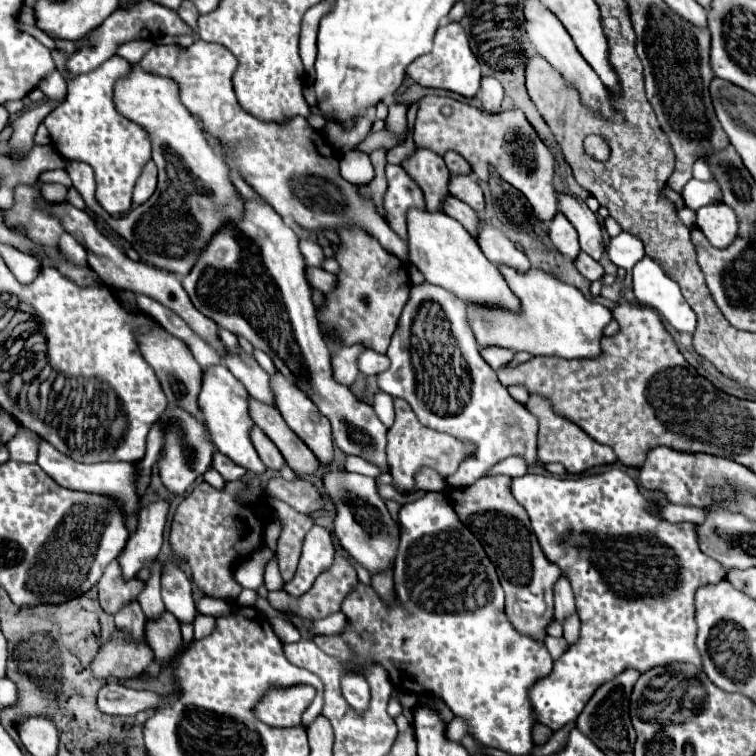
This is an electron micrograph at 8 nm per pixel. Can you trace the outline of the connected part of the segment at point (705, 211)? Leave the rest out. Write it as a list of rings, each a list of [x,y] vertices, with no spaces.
[[[724,203],[706,205],[696,211],[696,217],[698,217],[696,227],[718,249],[726,249],[738,235],[736,213]]]

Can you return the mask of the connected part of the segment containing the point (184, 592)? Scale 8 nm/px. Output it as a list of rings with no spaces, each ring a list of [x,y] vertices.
[[[166,565],[162,573],[162,601],[166,611],[180,623],[194,623],[198,611],[192,599],[192,585],[176,565]]]

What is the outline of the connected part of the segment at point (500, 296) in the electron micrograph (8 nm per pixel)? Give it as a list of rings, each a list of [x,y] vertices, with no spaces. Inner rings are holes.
[[[410,209],[408,213],[408,259],[426,277],[428,283],[440,285],[454,293],[466,305],[492,307],[518,313],[520,299],[506,287],[506,279],[500,275],[498,267],[490,263],[480,251],[478,241],[446,213],[430,213],[420,209]]]

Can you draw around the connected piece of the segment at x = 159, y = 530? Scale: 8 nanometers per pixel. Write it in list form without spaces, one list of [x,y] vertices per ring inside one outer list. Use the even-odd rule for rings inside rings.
[[[168,501],[150,503],[138,513],[138,529],[128,537],[124,551],[118,555],[122,579],[134,579],[136,573],[156,559],[162,547],[162,535],[168,515]]]

